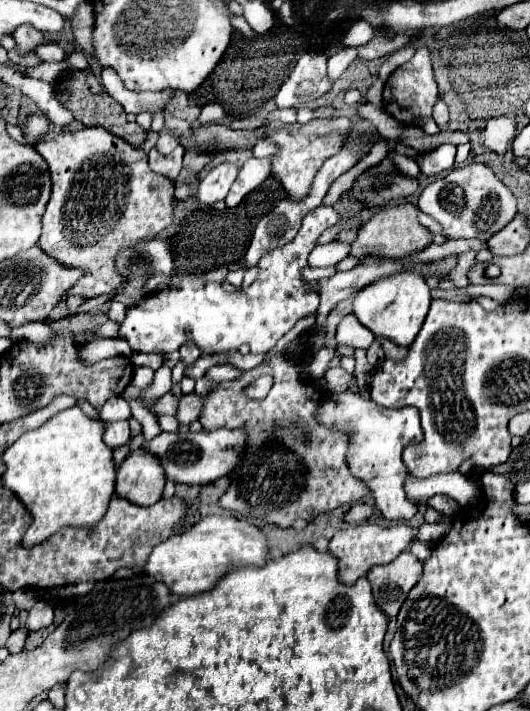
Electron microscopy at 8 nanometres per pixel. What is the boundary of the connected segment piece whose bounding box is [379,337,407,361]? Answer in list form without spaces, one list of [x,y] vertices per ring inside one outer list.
[[[379,337],[379,341],[383,343],[383,349],[385,349],[385,357],[387,357],[387,359],[393,359],[393,361],[403,361],[403,359],[407,357],[405,347],[397,347],[395,343],[391,343],[389,339],[383,339],[383,337]]]

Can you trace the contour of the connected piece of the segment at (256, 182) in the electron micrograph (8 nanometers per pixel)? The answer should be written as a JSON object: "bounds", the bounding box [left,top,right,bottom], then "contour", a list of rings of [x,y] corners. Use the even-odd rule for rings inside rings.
{"bounds":[225,157,271,207],"contour":[[[251,157],[243,163],[237,181],[231,185],[229,195],[225,197],[227,207],[237,207],[247,193],[251,193],[255,187],[259,187],[267,177],[271,175],[271,159],[257,159]]]}

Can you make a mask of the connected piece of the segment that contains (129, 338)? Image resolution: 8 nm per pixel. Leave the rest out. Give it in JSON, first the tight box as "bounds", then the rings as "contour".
{"bounds":[119,207,341,353],"contour":[[[317,207],[309,213],[291,243],[277,247],[259,259],[259,279],[247,289],[227,293],[219,283],[187,279],[183,281],[183,287],[171,285],[169,289],[145,297],[139,305],[129,309],[125,323],[119,327],[119,337],[125,339],[133,351],[141,353],[173,353],[189,341],[203,353],[239,349],[243,343],[251,347],[251,353],[271,351],[297,321],[317,311],[319,289],[315,283],[303,279],[303,267],[307,267],[307,257],[317,245],[321,233],[333,227],[339,219],[341,215],[333,207]]]}

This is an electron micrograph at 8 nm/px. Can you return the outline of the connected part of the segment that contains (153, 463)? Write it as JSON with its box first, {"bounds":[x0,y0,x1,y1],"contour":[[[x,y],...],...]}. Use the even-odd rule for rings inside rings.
{"bounds":[115,449,165,505],"contour":[[[135,449],[117,469],[115,491],[135,505],[153,505],[163,495],[165,479],[159,457],[147,449]]]}

